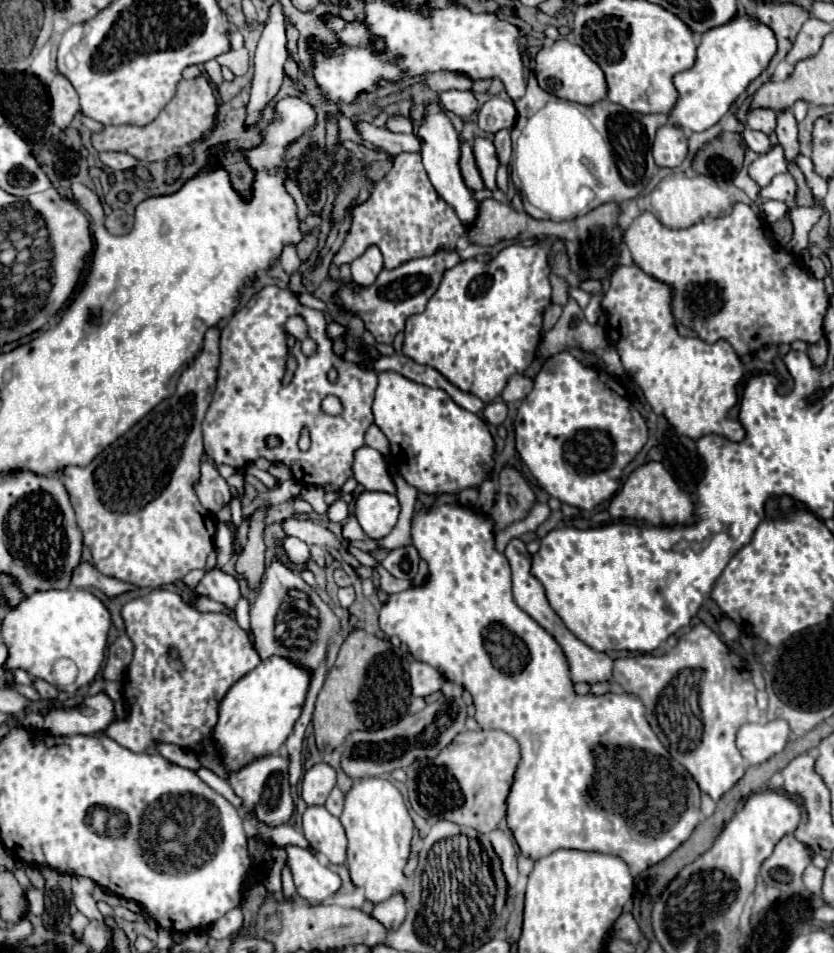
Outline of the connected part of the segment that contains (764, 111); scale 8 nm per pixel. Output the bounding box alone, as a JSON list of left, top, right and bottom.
[746,108,776,134]

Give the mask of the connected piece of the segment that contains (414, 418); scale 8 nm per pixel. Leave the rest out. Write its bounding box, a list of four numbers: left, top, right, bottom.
[372,372,494,494]

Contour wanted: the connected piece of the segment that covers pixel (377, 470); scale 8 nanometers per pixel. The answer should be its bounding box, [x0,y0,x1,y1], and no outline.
[352,446,396,492]

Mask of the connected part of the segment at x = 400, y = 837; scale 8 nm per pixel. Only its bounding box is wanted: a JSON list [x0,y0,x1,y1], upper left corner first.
[340,778,414,904]

